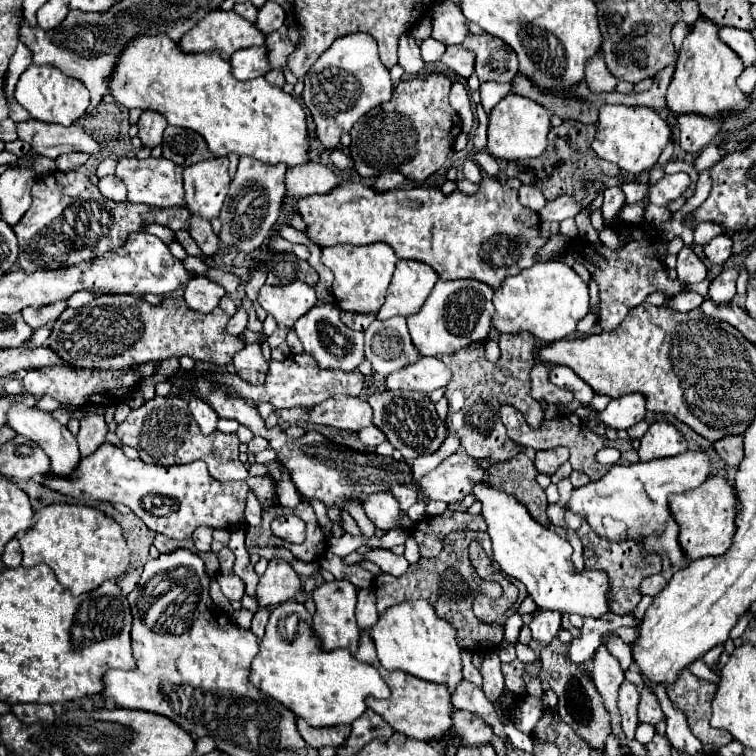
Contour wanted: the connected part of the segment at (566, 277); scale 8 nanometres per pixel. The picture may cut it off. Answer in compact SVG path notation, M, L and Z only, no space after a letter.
M545 261L545 263L535 263L533 267L517 273L515 277L505 277L501 287L497 287L493 293L493 305L495 305L495 315L491 323L497 329L497 333L529 331L537 339L553 343L573 335L577 321L589 313L589 289L569 265L561 261Z

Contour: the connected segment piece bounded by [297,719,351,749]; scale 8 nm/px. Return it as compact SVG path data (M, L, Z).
M297 719L297 727L299 727L299 733L301 737L305 739L307 745L315 747L315 749L321 749L321 747L327 747L327 745L343 745L345 739L349 737L351 733L351 727L345 725L345 727L311 727L307 725L303 719Z

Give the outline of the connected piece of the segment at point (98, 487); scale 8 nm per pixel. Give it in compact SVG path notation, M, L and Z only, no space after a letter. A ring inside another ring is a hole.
M103 443L89 457L81 457L71 477L59 477L49 473L49 479L45 479L43 485L81 501L123 503L151 531L171 539L189 539L199 525L213 529L231 529L233 525L243 523L245 499L249 491L247 483L241 481L213 481L203 461L193 461L189 465L159 467L143 463L141 459L129 459L123 453L123 449L111 443Z

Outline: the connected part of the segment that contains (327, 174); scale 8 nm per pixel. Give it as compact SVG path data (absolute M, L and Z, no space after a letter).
M297 165L291 167L285 175L287 197L309 197L315 193L327 193L337 187L341 177L325 165Z

